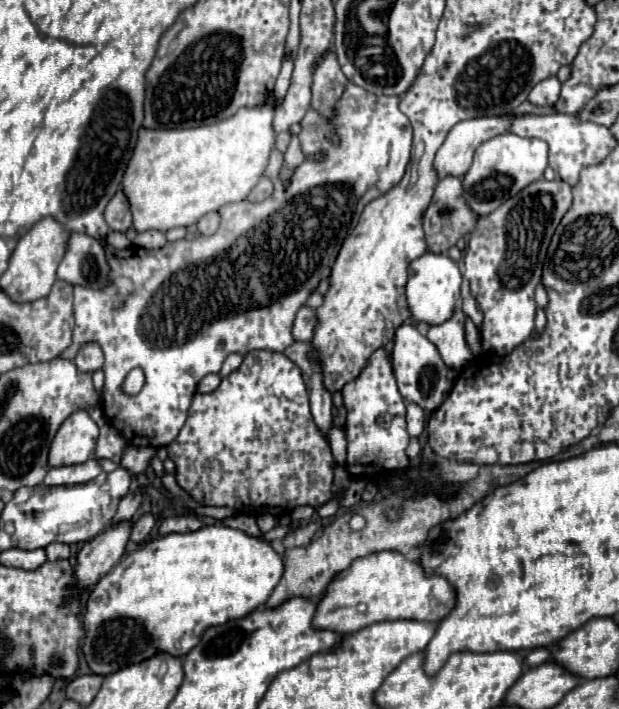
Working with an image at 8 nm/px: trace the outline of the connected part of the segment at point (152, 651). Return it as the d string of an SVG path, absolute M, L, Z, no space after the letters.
M206 525L192 533L170 533L156 541L148 541L138 551L126 555L92 589L84 615L84 659L96 675L110 675L126 665L142 663L158 655L158 651L184 657L198 645L208 627L226 625L232 619L246 617L258 605L264 605L282 573L284 559L274 551L270 541L224 525Z

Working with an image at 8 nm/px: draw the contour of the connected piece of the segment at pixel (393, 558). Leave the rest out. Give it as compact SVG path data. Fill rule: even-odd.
M372 553L358 557L352 565L326 585L312 619L316 629L328 629L336 635L350 635L380 621L414 619L426 623L438 623L454 607L454 589L440 575L424 575L418 561L408 561L402 553Z

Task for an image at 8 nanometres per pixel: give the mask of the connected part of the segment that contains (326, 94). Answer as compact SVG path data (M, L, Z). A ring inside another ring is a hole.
M332 53L332 57L324 57L324 61L320 61L320 69L316 69L312 83L312 109L330 117L332 107L340 99L346 81L348 79L344 77L336 55Z

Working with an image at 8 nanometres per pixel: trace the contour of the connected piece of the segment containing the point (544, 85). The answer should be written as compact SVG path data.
M548 77L540 81L528 95L532 105L554 105L560 97L560 81L556 77Z

